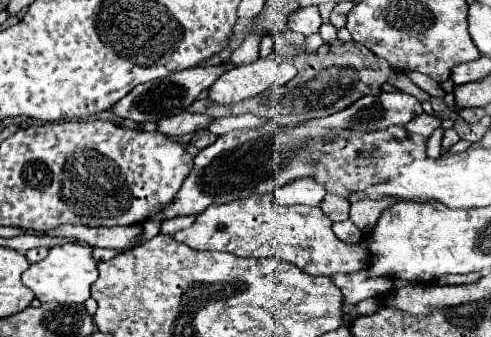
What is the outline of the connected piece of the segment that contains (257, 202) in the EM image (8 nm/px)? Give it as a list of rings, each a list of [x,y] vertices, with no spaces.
[[[311,177],[291,181],[291,185],[287,183],[269,195],[253,195],[247,199],[231,201],[227,205],[211,205],[193,221],[191,227],[175,233],[175,239],[199,251],[227,251],[239,257],[279,255],[295,263],[309,275],[359,271],[369,263],[367,247],[363,247],[363,241],[345,243],[335,237],[331,229],[331,219],[321,211],[321,207],[309,207],[319,205],[323,197],[325,189],[319,181]]]

